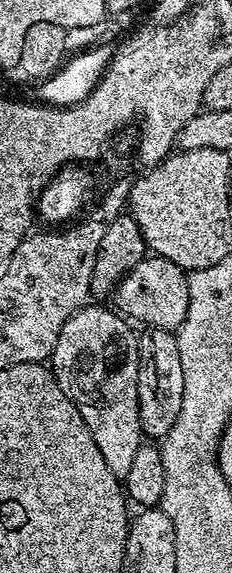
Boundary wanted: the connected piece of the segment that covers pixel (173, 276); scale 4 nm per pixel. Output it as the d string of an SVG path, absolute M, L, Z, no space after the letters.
M154 253L148 254L119 282L113 292L114 306L128 320L143 327L156 327L166 331L178 332L189 313L189 281L188 272L182 267L173 265L165 257Z

